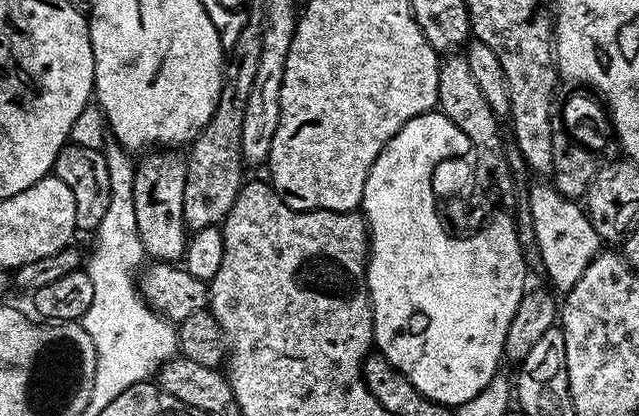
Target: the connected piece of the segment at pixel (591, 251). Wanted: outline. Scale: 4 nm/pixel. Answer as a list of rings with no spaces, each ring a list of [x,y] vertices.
[[[551,183],[536,184],[526,193],[534,234],[538,236],[538,250],[542,254],[544,276],[552,279],[553,289],[567,290],[582,278],[586,266],[601,251],[602,241],[594,226],[588,221],[587,211],[577,201],[567,200]]]

